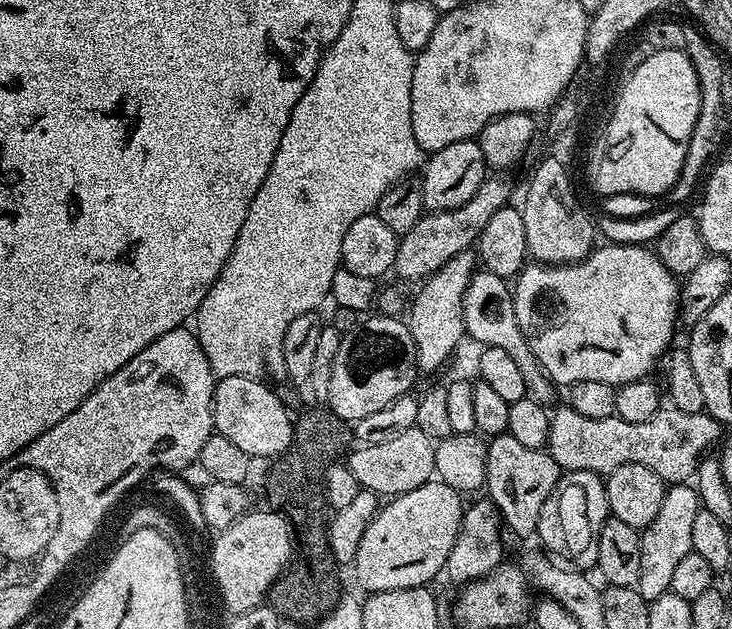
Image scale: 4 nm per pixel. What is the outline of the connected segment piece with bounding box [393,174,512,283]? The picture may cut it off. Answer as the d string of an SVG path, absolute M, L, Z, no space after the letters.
M489 175L478 186L478 190L474 194L474 198L470 198L470 202L466 202L462 206L458 206L454 210L446 210L445 212L428 212L420 217L419 222L414 226L414 230L410 230L405 236L400 237L400 245L398 246L398 255L395 259L393 271L395 275L399 275L404 280L410 280L414 283L423 281L435 273L452 257L469 251L479 241L482 230L486 230L486 222L490 222L490 218L494 218L494 214L498 214L498 210L502 210L509 203L508 200L512 196L512 188L504 180L499 180L499 175Z

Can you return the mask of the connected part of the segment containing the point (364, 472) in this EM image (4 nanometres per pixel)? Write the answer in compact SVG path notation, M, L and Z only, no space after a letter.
M416 427L402 430L402 434L397 434L387 442L365 444L357 449L357 452L346 460L350 474L358 478L361 489L375 492L380 498L401 496L410 490L418 490L418 486L422 486L436 475L434 466L436 441L422 434L422 430Z

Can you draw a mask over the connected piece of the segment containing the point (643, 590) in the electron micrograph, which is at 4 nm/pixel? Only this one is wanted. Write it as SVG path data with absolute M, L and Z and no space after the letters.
M691 483L674 484L665 487L662 507L654 522L650 522L640 532L642 542L642 559L638 570L637 590L642 598L651 601L662 598L662 594L670 592L670 581L680 563L681 558L692 552L694 542L694 514L702 511L699 494Z

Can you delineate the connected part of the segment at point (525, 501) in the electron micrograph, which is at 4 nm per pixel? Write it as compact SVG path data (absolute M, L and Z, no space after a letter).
M510 435L493 436L487 441L488 453L486 454L486 482L484 488L488 492L487 499L500 513L501 521L516 536L533 535L538 526L538 518L542 514L542 506L546 506L546 498L554 490L554 486L560 481L562 469L556 465L554 458L544 448L531 448L522 446L518 438Z

